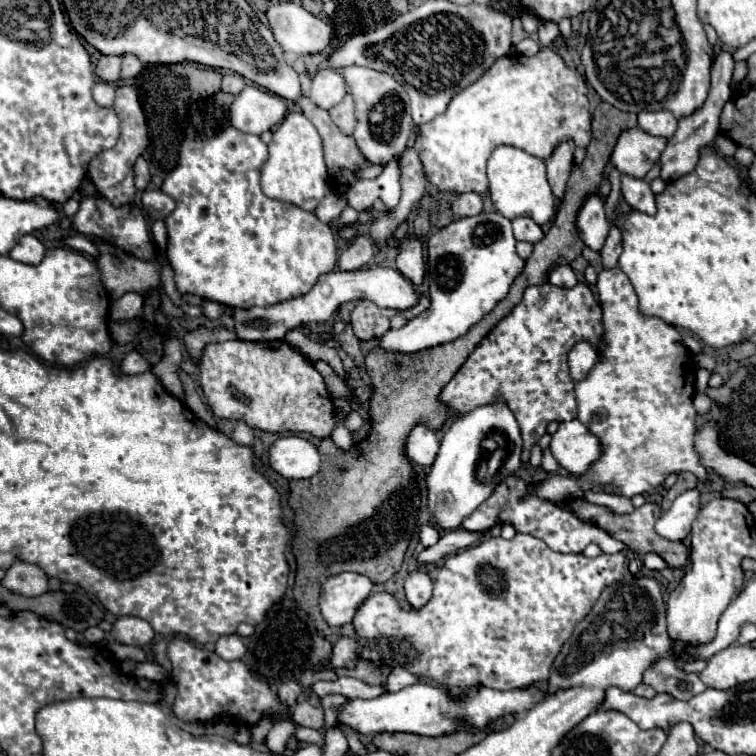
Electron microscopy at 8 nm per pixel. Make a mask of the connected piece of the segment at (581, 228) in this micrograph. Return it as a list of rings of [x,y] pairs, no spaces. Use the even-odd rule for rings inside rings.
[[[598,193],[586,195],[584,203],[576,215],[576,229],[580,239],[592,249],[592,251],[600,251],[608,231],[610,231],[610,223],[606,219],[604,213],[604,203],[600,199]]]

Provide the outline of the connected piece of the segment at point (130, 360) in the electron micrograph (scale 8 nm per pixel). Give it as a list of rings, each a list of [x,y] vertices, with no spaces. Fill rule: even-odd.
[[[138,351],[128,353],[128,355],[124,357],[124,361],[120,363],[120,371],[122,371],[124,375],[138,375],[138,373],[144,373],[144,371],[148,371],[148,369],[152,369],[152,365],[146,363],[144,357],[142,357]]]

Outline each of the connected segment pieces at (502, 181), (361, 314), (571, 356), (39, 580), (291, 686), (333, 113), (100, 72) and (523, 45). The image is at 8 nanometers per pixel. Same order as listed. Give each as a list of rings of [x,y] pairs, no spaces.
[[[496,147],[488,159],[488,181],[490,181],[490,199],[498,213],[506,219],[516,219],[520,215],[528,215],[534,223],[544,225],[556,213],[556,199],[550,191],[546,179],[546,163],[538,157],[528,155],[516,147]]]
[[[360,301],[354,311],[352,311],[352,329],[354,335],[360,341],[368,341],[374,337],[380,337],[388,327],[390,327],[390,319],[402,315],[408,319],[408,315],[402,311],[394,311],[394,309],[380,309],[376,307],[372,301]]]
[[[578,341],[568,353],[570,375],[574,381],[582,381],[598,361],[598,351],[588,341]]]
[[[16,561],[2,581],[6,589],[12,589],[14,593],[20,593],[24,597],[38,597],[48,591],[48,575],[30,563]]]
[[[286,681],[286,683],[282,683],[280,689],[278,689],[280,701],[286,703],[286,705],[290,705],[290,707],[296,705],[296,699],[298,699],[300,693],[302,693],[302,687],[300,687],[296,681]]]
[[[346,95],[346,99],[330,109],[330,117],[332,121],[340,127],[340,131],[344,131],[344,135],[352,135],[354,125],[356,125],[356,117],[354,117],[354,103],[352,97]]]
[[[108,55],[108,57],[100,57],[96,63],[96,75],[106,81],[106,83],[118,83],[120,81],[120,63],[122,57],[118,55]]]
[[[525,38],[516,45],[517,53],[526,55],[527,57],[534,56],[540,50],[540,46],[533,38]]]

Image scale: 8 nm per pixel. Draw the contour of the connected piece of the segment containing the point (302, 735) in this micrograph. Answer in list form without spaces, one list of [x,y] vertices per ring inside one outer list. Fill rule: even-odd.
[[[294,723],[296,726],[296,738],[299,741],[304,741],[308,743],[314,743],[314,745],[318,745],[318,747],[322,747],[324,745],[324,737],[316,731],[316,729],[311,729],[307,727],[303,727],[300,725],[297,725]]]

